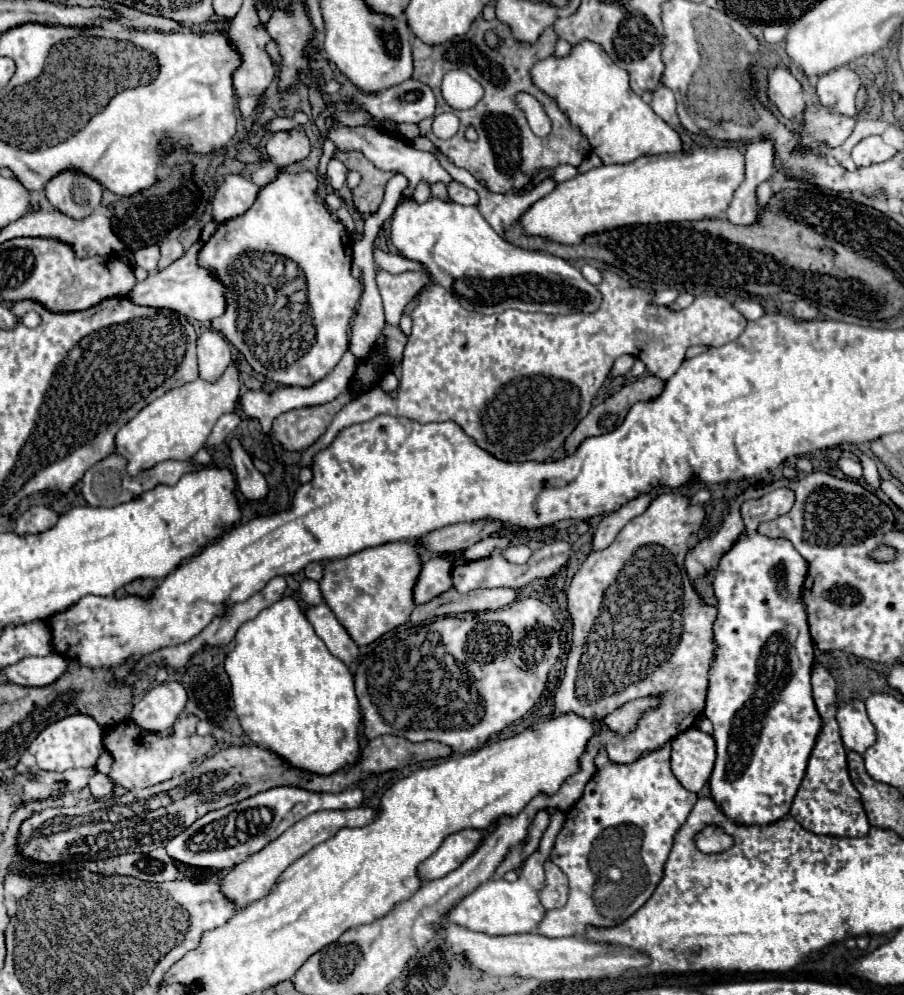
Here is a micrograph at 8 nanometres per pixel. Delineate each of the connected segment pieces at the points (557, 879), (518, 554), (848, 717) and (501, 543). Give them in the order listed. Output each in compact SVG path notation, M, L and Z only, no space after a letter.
M550 860L546 862L546 886L540 892L540 902L552 910L552 908L562 908L568 900L568 878L564 872L552 864Z
M510 546L506 552L504 552L504 558L508 562L514 562L514 564L526 564L528 558L530 558L532 550L528 546Z
M852 700L848 704L842 704L838 708L836 718L838 718L842 742L848 750L864 754L876 742L876 728L868 720L862 700Z
M498 536L498 538L480 540L480 542L476 542L474 546L466 548L466 550L458 556L458 560L478 560L478 558L484 558L484 556L488 556L490 552L494 552L496 548L508 546L508 542L510 542L510 536Z

